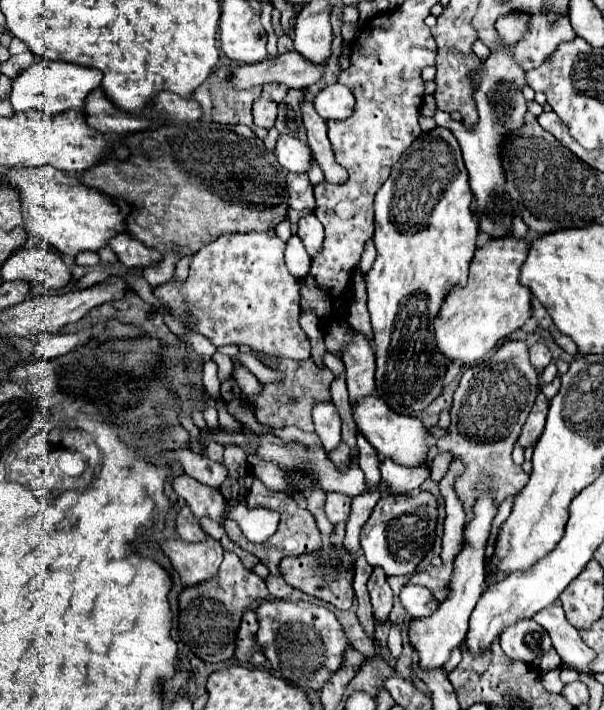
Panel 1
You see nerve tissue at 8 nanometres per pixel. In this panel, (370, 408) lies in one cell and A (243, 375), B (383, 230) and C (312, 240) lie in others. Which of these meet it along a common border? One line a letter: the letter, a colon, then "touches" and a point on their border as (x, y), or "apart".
A: apart
B: touches (391, 408)
C: apart

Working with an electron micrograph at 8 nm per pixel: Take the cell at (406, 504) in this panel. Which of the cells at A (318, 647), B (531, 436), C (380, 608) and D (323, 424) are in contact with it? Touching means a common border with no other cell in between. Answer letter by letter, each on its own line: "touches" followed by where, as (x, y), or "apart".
A: apart
B: apart
C: touches (381, 569)
D: apart

